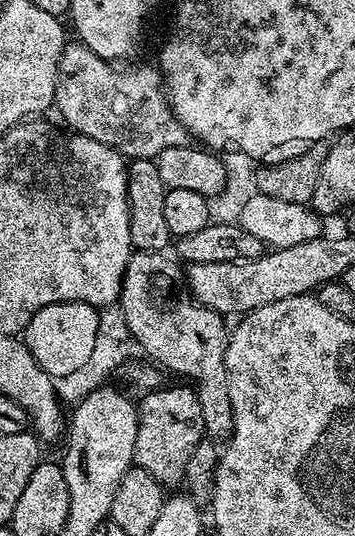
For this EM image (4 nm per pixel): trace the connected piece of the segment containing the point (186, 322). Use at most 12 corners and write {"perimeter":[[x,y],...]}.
{"perimeter":[[133,252],[119,306],[132,342],[192,384],[206,436],[235,425],[226,316],[182,264]]}

